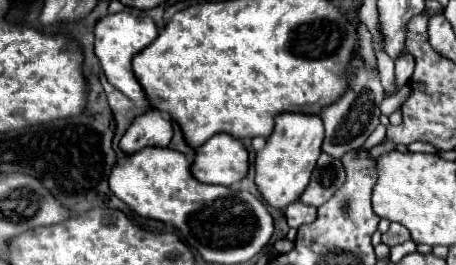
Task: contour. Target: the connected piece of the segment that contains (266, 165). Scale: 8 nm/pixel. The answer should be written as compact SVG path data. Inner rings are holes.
M292 112L276 116L276 128L266 140L266 146L256 154L256 188L262 198L274 208L286 208L296 202L312 176L316 160L320 156L320 144L324 138L324 128L320 116L294 116Z

